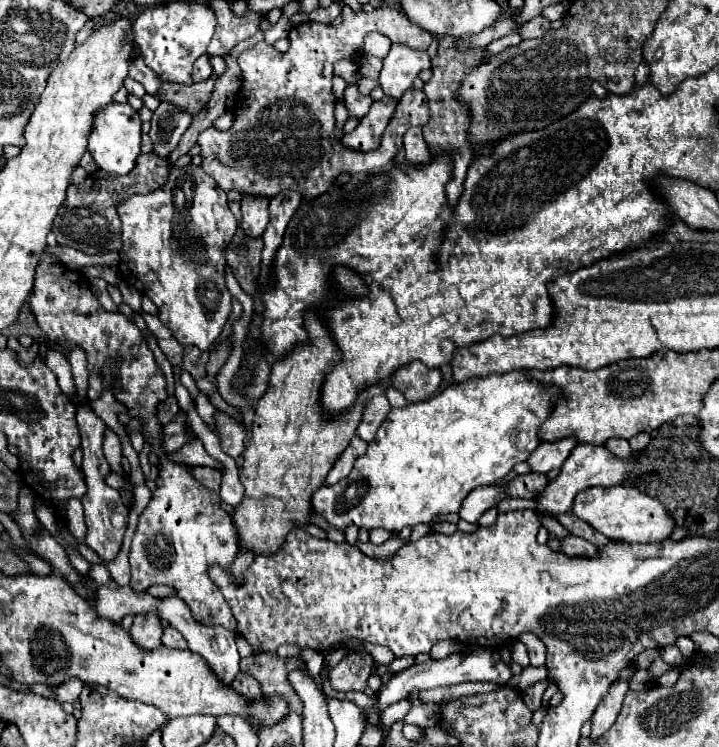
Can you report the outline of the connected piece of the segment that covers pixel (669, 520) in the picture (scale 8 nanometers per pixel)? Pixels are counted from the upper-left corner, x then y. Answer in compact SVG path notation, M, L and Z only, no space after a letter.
M597 486L583 490L575 496L573 514L589 522L597 532L605 534L607 538L621 542L661 542L669 538L675 530L675 522L669 510L665 510L665 506L657 498L643 494L641 490L631 486Z

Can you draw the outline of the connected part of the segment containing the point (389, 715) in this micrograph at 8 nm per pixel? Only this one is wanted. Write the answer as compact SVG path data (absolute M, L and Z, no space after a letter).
M401 700L401 702L395 702L395 704L387 706L387 708L381 712L381 724L383 724L385 728L389 728L393 722L403 720L405 714L409 712L409 708L411 708L411 706L409 706L407 700Z

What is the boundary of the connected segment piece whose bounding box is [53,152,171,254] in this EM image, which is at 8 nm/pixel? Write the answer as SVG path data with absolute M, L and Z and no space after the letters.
M139 154L135 168L125 176L105 174L97 170L89 174L81 184L69 184L67 198L61 204L57 218L53 220L53 234L61 246L71 246L83 254L107 254L121 250L121 220L117 216L117 206L133 196L157 190L167 182L169 162L165 158L157 158L157 154Z

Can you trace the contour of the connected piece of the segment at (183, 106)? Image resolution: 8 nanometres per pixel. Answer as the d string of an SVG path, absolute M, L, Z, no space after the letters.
M209 78L205 82L195 82L193 86L169 86L169 84L161 84L161 88L157 90L157 98L161 102L169 102L179 110L185 110L187 114L195 116L205 102L209 100L209 94L213 92L215 80Z

